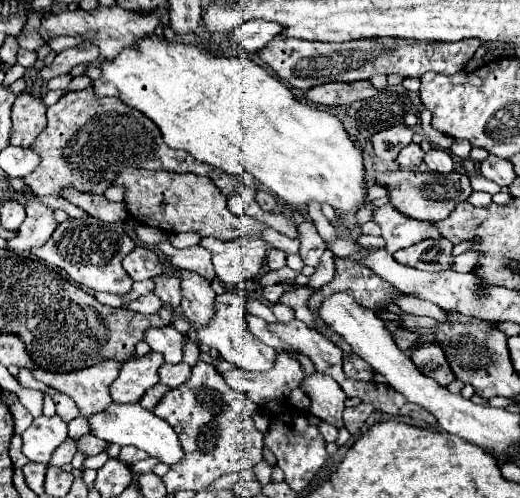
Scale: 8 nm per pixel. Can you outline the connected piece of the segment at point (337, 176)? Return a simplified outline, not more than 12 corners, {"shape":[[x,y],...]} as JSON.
{"shape":[[150,35],[120,97],[296,207],[372,205],[362,149],[244,57]]}

